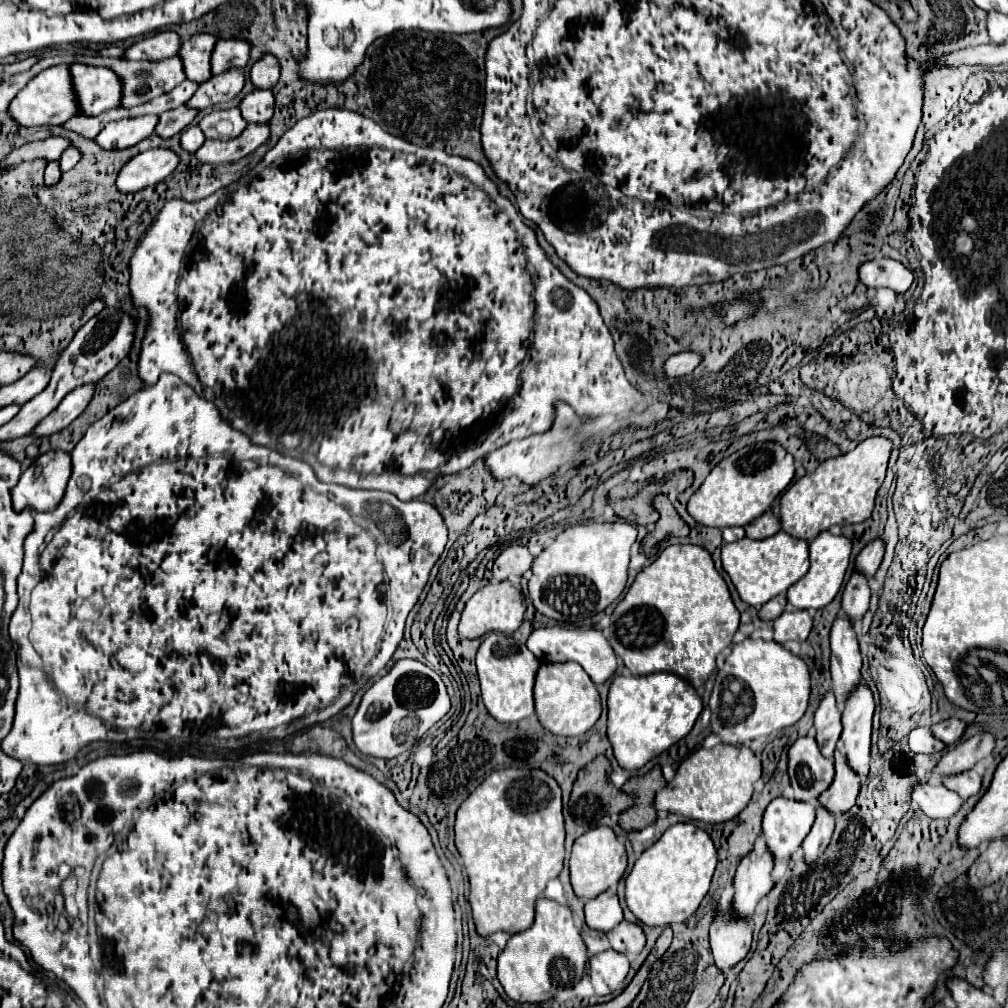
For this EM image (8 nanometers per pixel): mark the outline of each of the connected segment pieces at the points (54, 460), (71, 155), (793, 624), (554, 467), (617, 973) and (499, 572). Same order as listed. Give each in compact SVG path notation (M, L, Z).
M48 451L40 455L12 489L14 511L30 507L32 511L52 511L64 497L68 477L72 473L70 455L64 451Z
M68 147L68 151L64 151L64 155L60 155L60 159L58 159L60 169L62 171L72 169L78 163L78 159L80 159L80 151L76 147Z
M788 611L774 621L774 641L804 641L812 629L812 617L808 611Z
M558 403L556 419L554 419L554 425L550 431L546 431L544 435L532 435L532 437L526 437L520 441L510 441L508 445L486 455L486 463L492 471L492 475L500 481L516 475L528 485L538 485L546 479L562 475L568 469L568 465L574 463L576 453L582 449L582 443L576 441L576 431L582 425L584 425L584 421L580 421L578 415L574 415L572 407L568 407L566 403Z
M614 949L596 953L594 957L590 957L588 965L590 965L590 981L598 995L610 995L618 991L630 969L628 957L616 953Z
M512 545L498 555L498 559L494 561L494 567L492 567L492 575L498 581L508 579L510 575L520 577L520 575L524 575L524 571L530 569L532 561L534 561L534 557L530 555L530 551L524 545Z

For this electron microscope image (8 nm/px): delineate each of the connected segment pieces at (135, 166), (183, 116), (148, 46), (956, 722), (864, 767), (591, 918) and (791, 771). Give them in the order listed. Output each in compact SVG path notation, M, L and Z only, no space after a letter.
M150 149L134 155L120 171L116 187L120 193L136 193L148 185L160 183L178 165L176 153L170 149Z
M178 107L176 111L166 111L160 115L160 121L156 125L156 135L162 139L170 139L174 135L178 135L186 125L190 125L190 121L196 117L196 109L188 109L188 107Z
M162 31L152 37L146 37L134 45L130 45L122 59L136 59L136 61L160 61L176 55L180 49L180 37L174 31Z
M952 717L952 719L946 719L946 721L940 721L940 723L936 723L936 725L932 725L934 737L940 739L940 741L944 741L946 745L958 743L958 741L962 739L964 731L966 731L966 723L960 721L960 719L954 719L954 717Z
M860 681L856 691L848 693L846 709L842 713L844 731L838 741L838 749L844 751L850 767L858 775L868 775L870 765L870 731L874 715L874 695L866 681Z
M608 889L608 891L600 893L598 897L590 899L584 905L584 915L586 915L586 925L590 929L602 931L602 933L612 931L624 917L614 889Z
M812 735L798 737L788 749L788 775L794 787L794 799L808 801L820 797L830 787L834 763L820 753Z

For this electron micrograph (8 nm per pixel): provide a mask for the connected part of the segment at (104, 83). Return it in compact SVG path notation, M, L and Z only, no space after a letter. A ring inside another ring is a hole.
M82 63L70 65L72 89L76 91L76 101L80 103L80 115L100 115L102 111L120 107L120 79L106 67L90 67Z

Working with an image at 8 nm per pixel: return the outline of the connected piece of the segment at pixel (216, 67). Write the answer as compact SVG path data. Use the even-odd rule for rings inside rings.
M218 39L212 49L212 75L232 67L242 69L250 59L250 45L242 39Z

